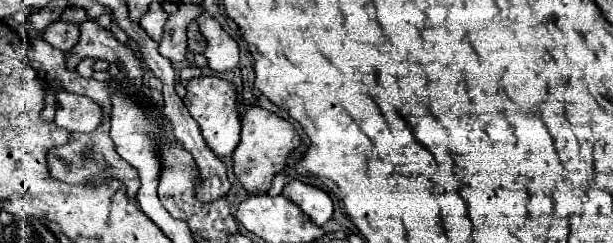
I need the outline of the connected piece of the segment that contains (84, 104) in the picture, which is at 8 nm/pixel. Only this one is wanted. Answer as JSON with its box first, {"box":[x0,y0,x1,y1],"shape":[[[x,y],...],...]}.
{"box":[55,90,103,132],"shape":[[[61,90],[57,94],[55,124],[69,132],[93,132],[103,122],[103,110],[91,98]]]}

